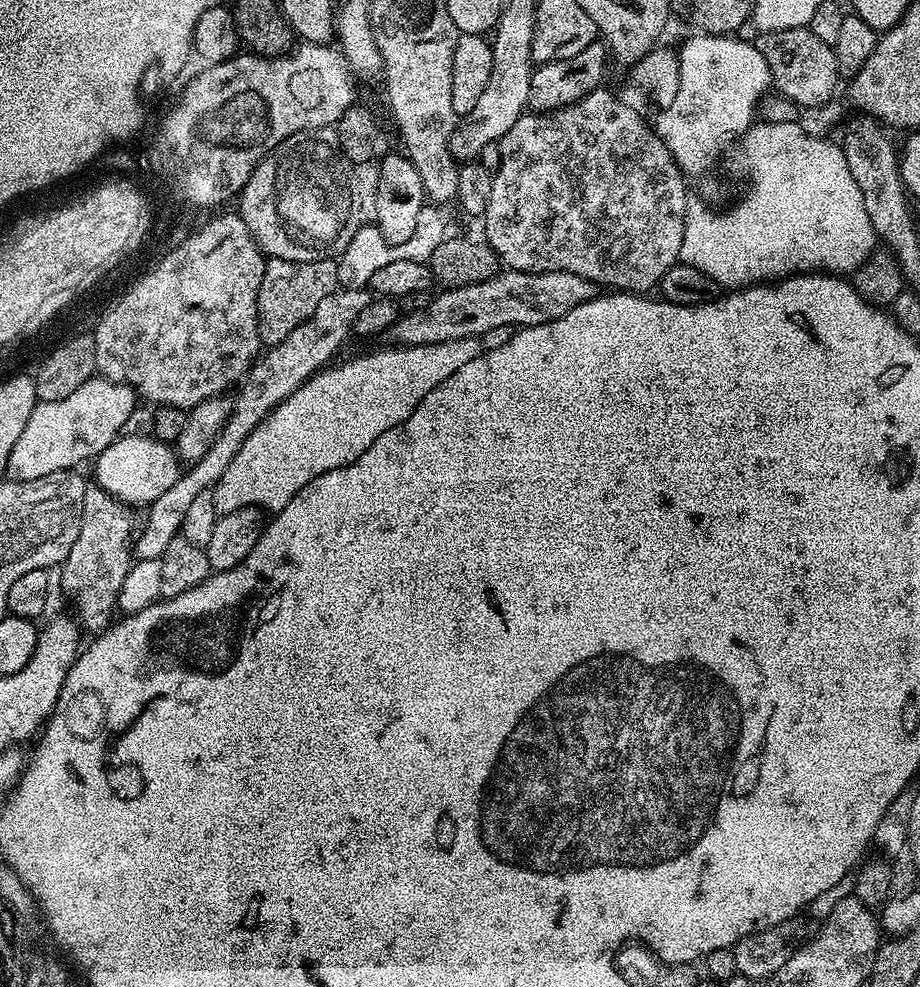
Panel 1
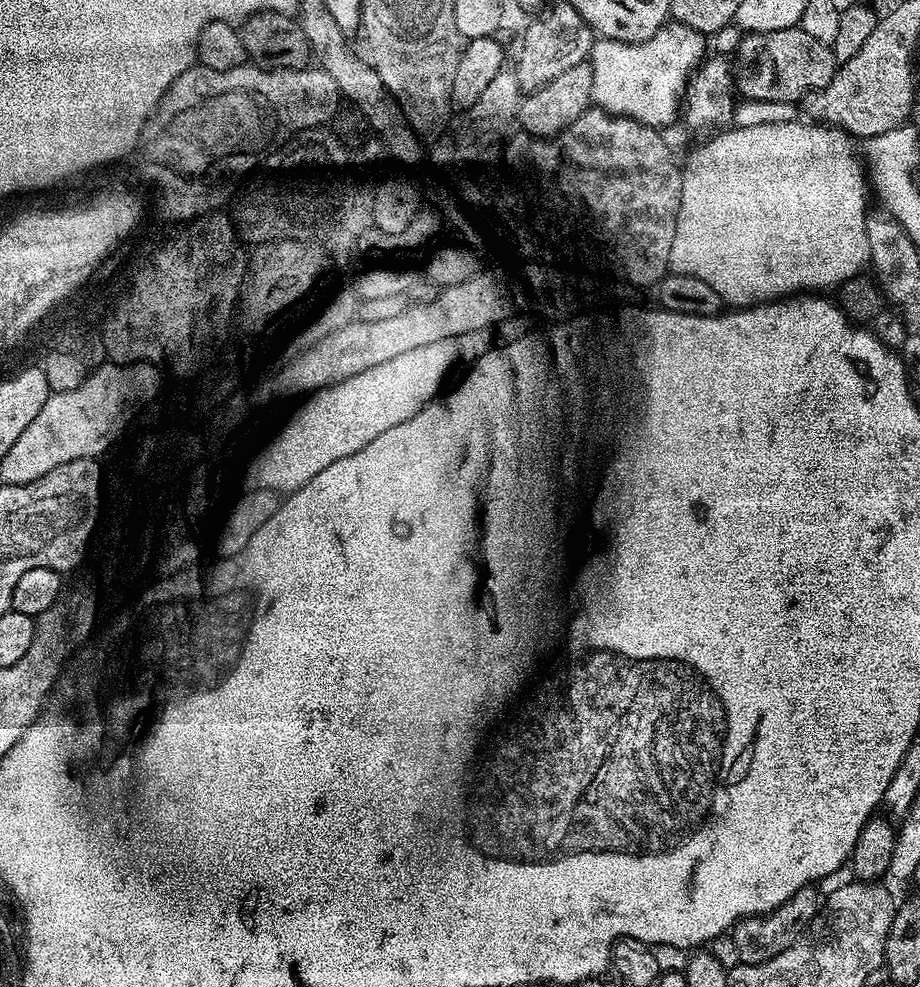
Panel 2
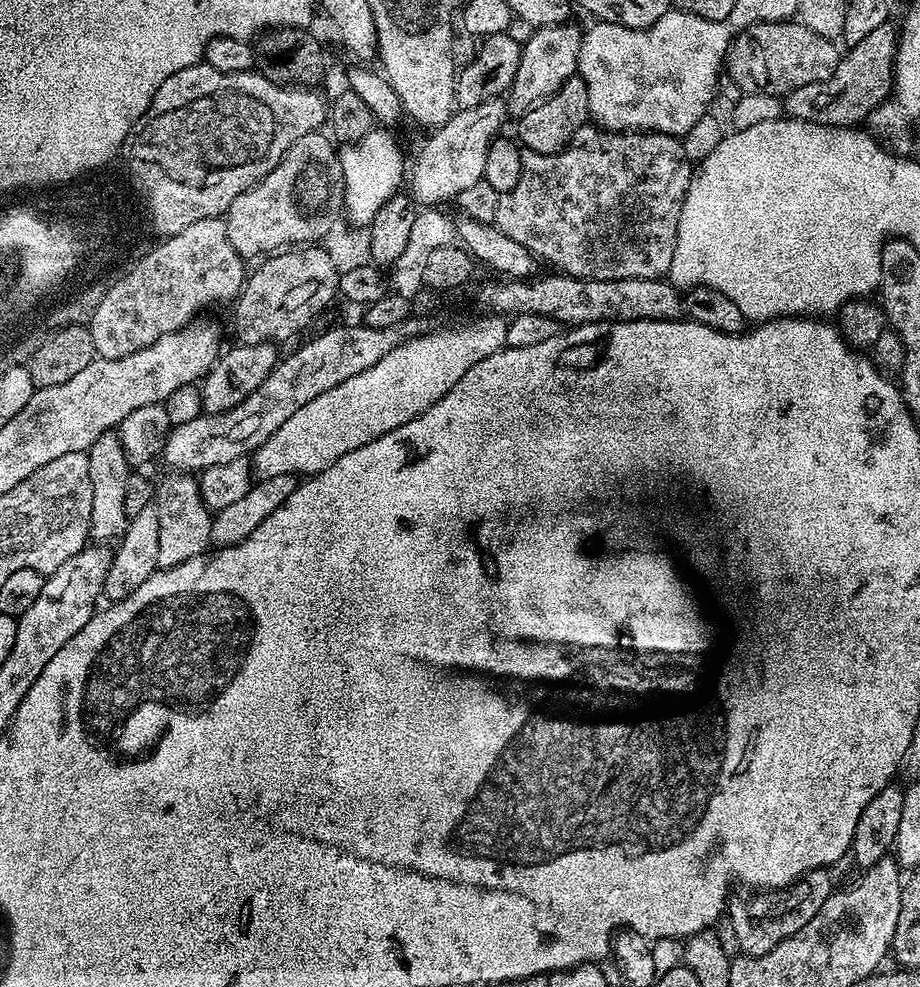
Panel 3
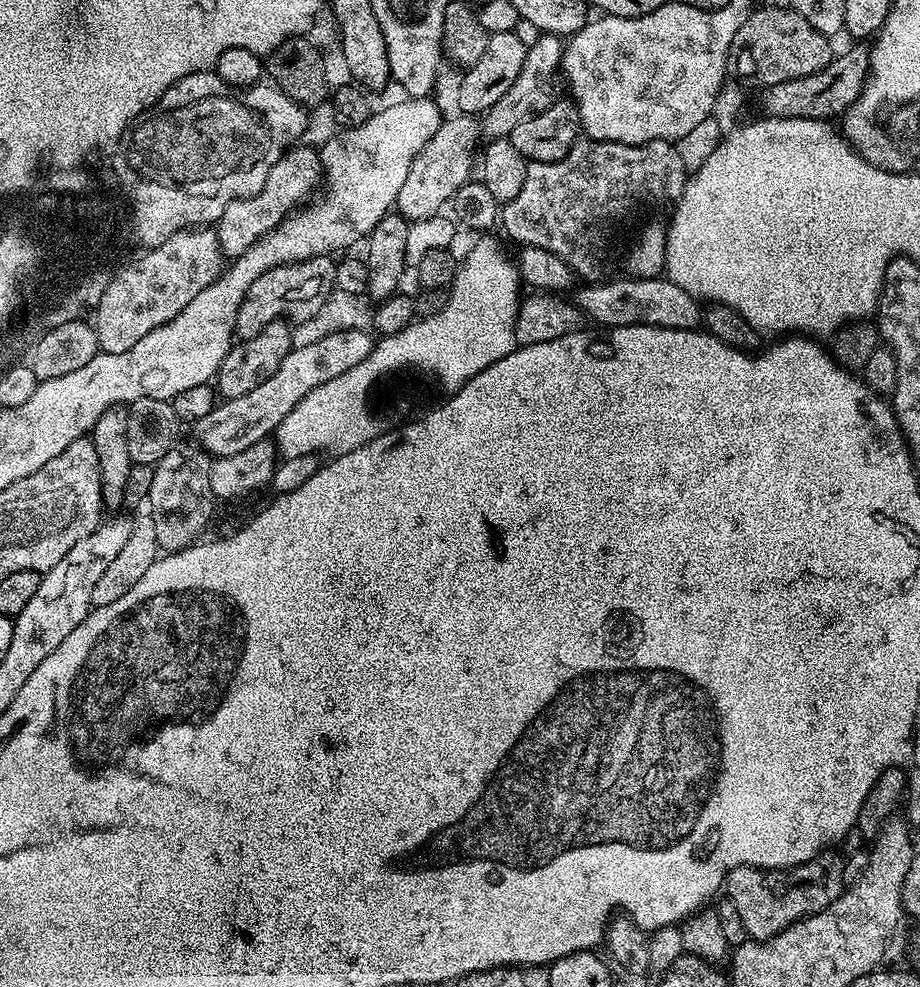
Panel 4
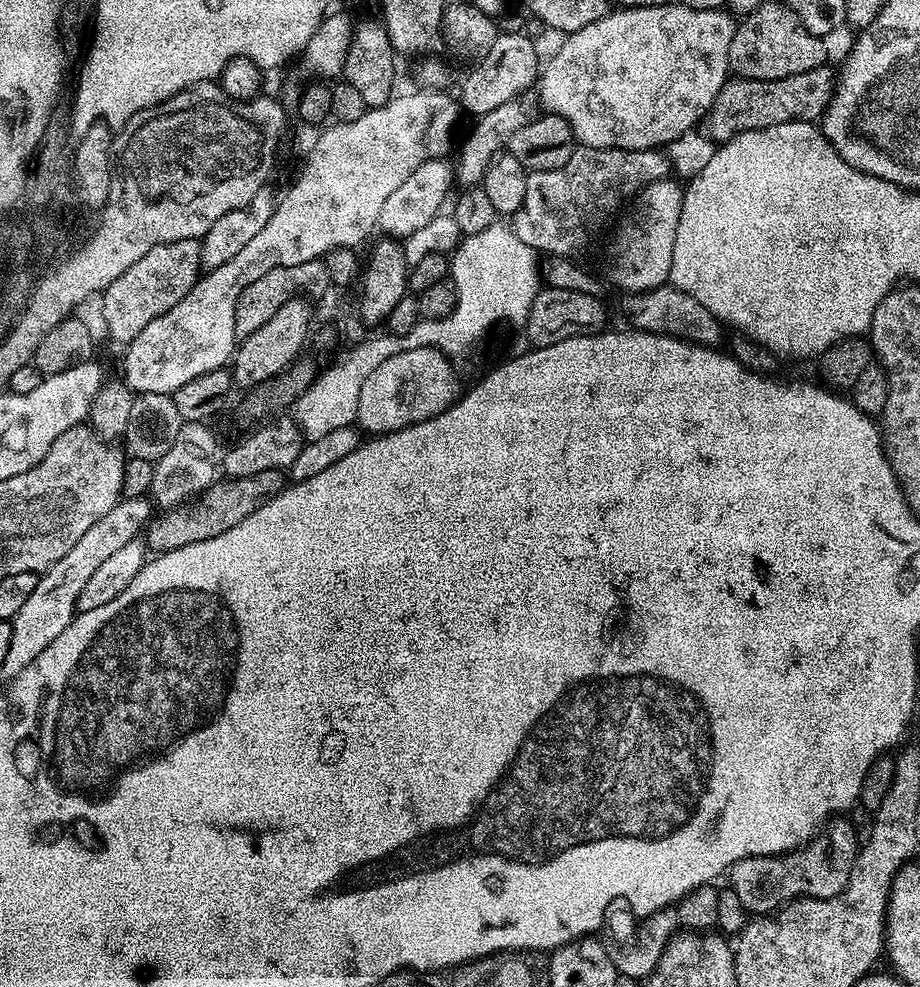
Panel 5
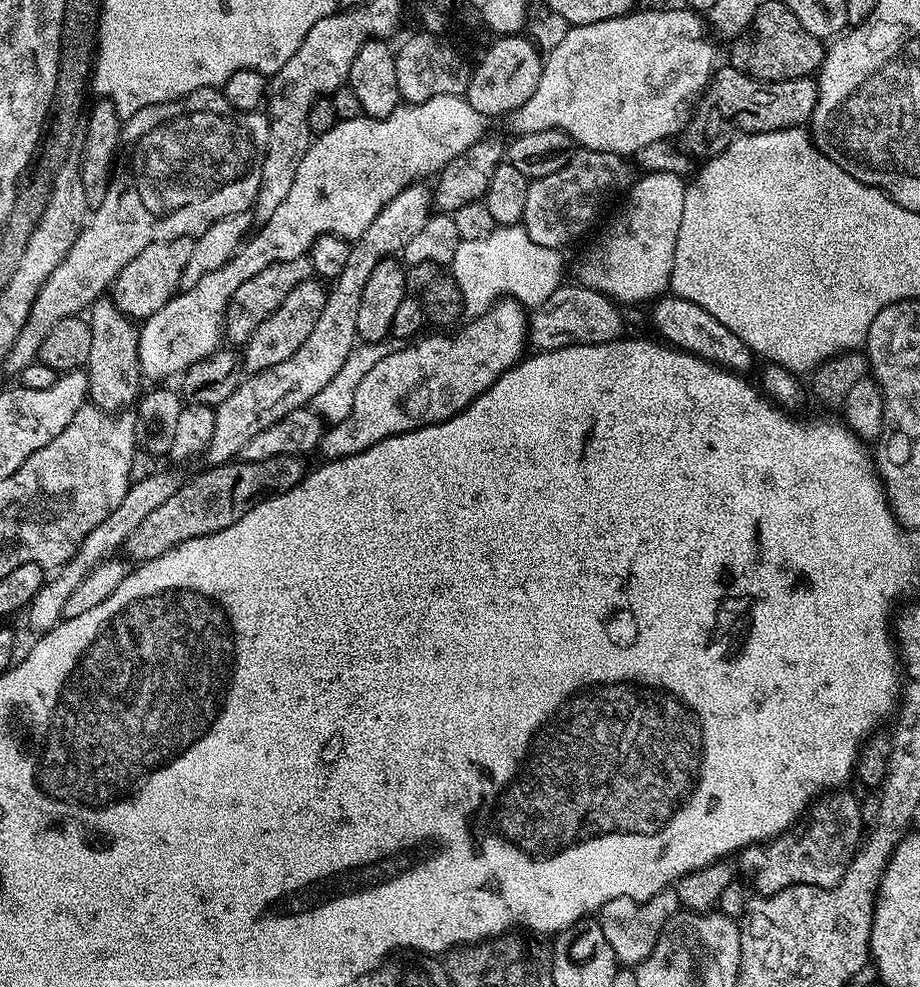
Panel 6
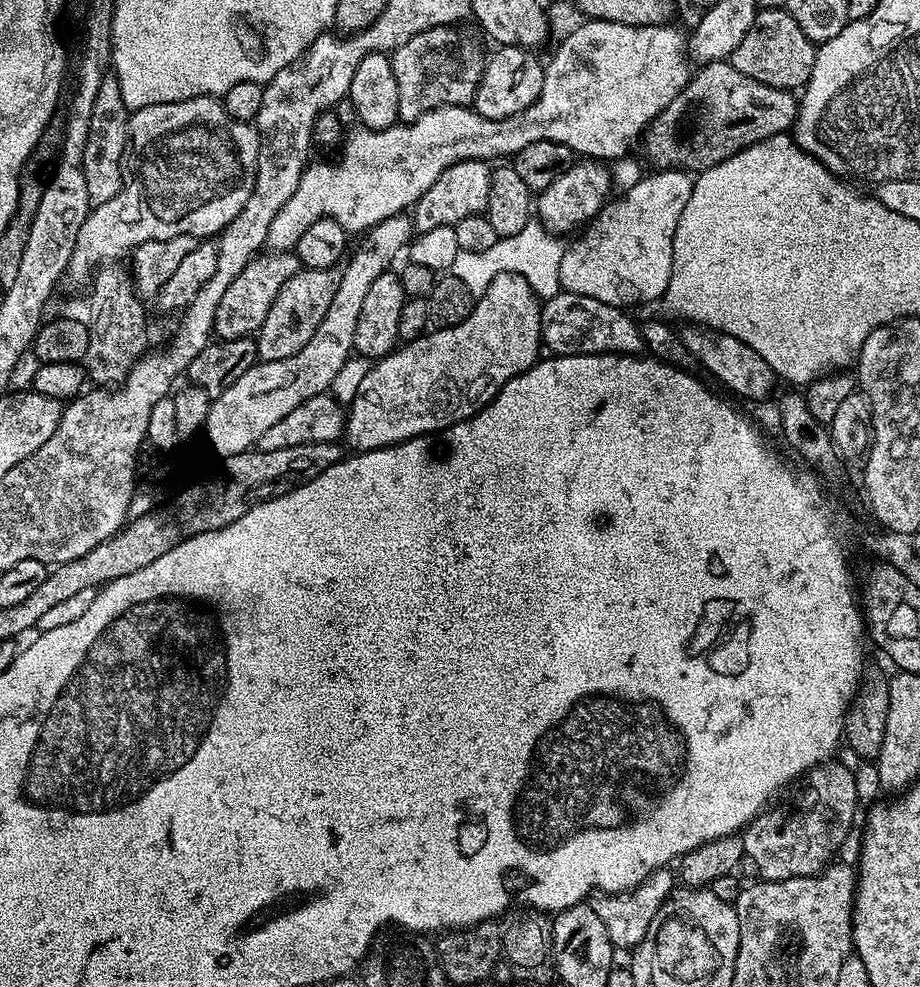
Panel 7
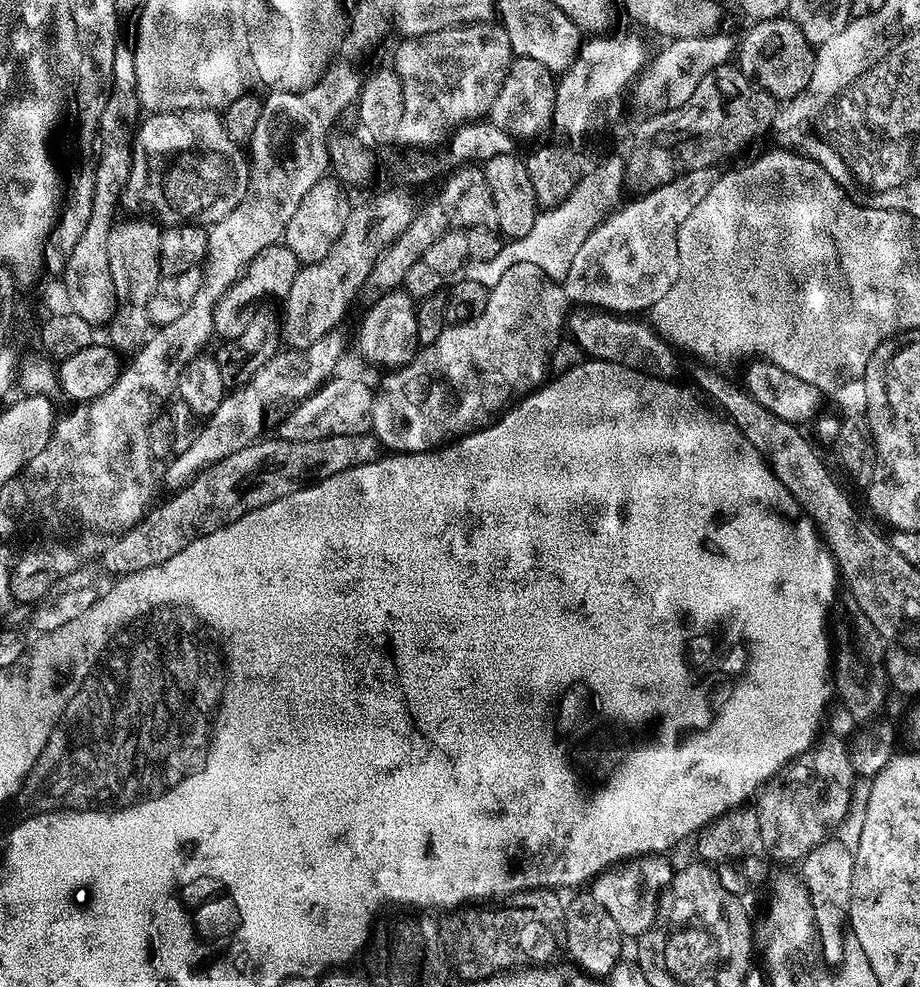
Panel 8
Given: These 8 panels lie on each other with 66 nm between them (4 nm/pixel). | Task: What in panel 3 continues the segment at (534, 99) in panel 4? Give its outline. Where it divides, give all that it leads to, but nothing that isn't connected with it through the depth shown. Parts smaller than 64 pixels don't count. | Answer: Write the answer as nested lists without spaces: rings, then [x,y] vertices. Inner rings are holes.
[[[572,22],[551,24],[545,28],[537,28],[533,36],[523,41],[518,62],[518,74],[514,74],[514,82],[506,93],[506,108],[513,117],[519,118],[536,104],[555,94],[562,82],[577,75],[576,62],[580,53],[582,39],[581,29],[576,29]]]

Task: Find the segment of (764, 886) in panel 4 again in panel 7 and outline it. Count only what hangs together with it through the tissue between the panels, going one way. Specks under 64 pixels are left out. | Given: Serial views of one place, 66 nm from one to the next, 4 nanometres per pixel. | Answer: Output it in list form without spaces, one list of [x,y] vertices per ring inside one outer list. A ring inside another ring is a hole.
[[[829,762],[817,764],[803,777],[804,789],[785,812],[765,810],[743,829],[744,855],[756,867],[760,880],[785,880],[799,876],[819,876],[833,863],[832,860],[843,849],[846,838],[854,830],[856,807],[860,804],[860,792],[856,789],[856,776],[844,764]]]

